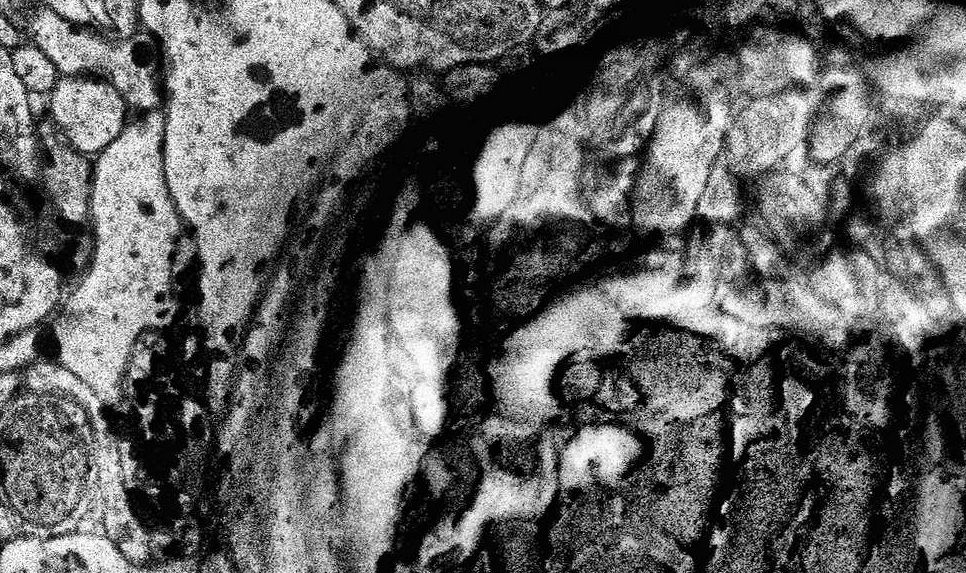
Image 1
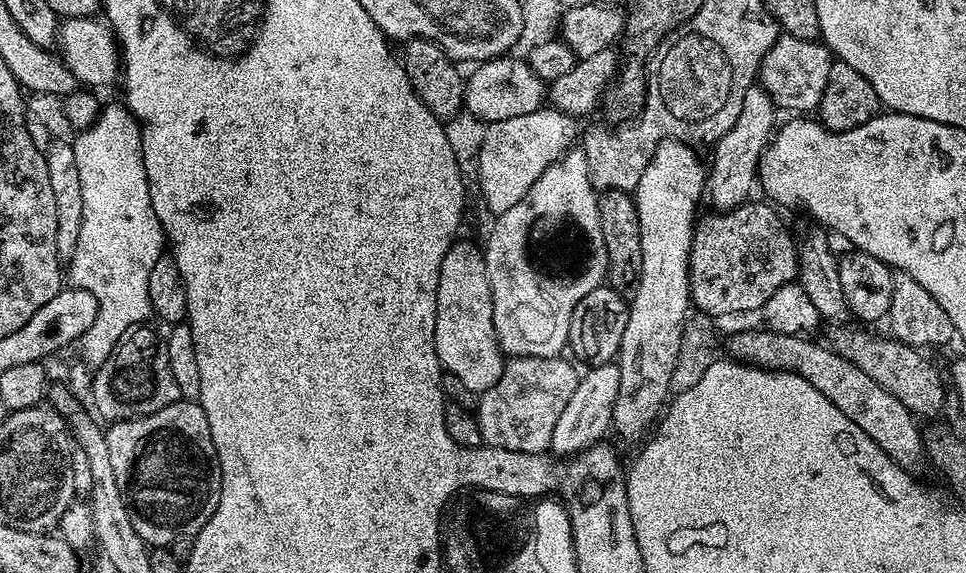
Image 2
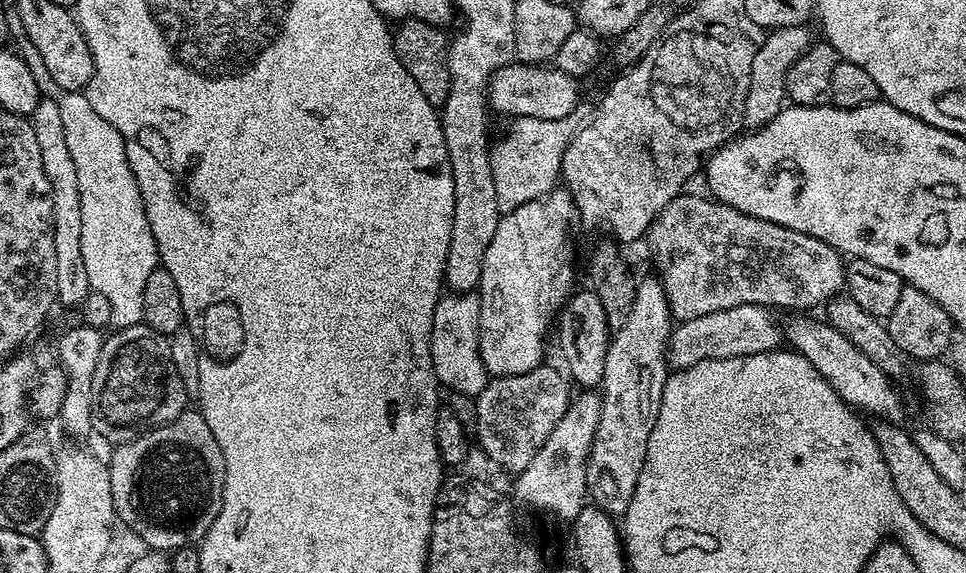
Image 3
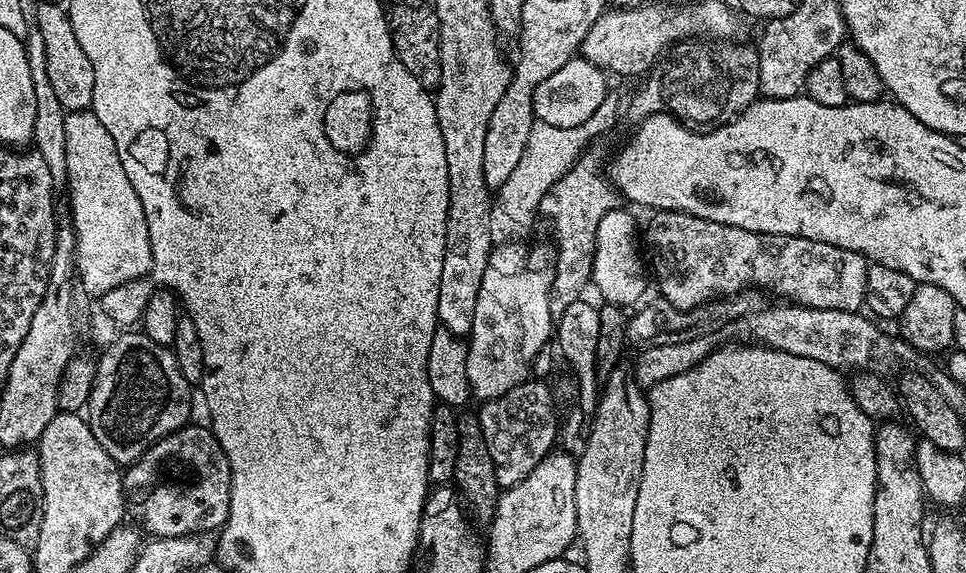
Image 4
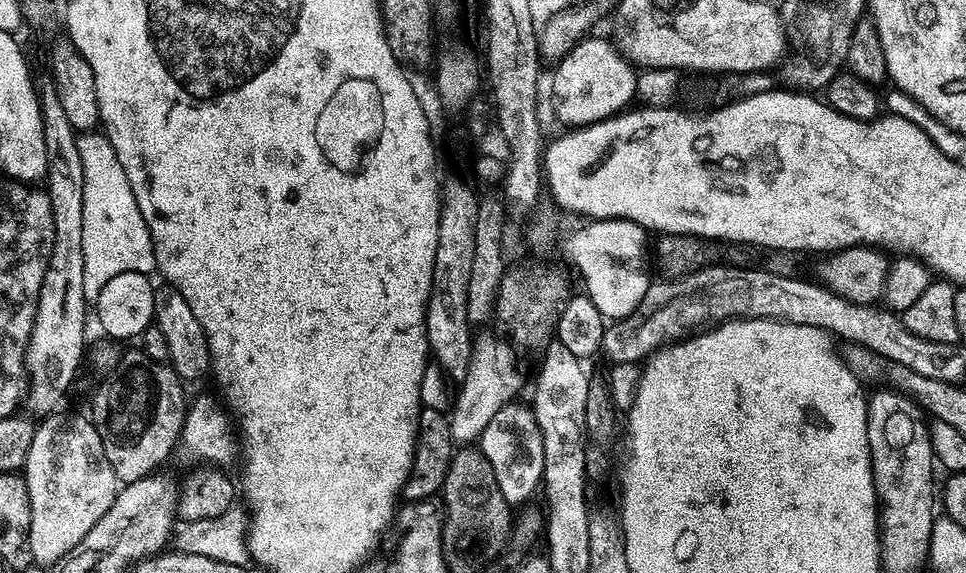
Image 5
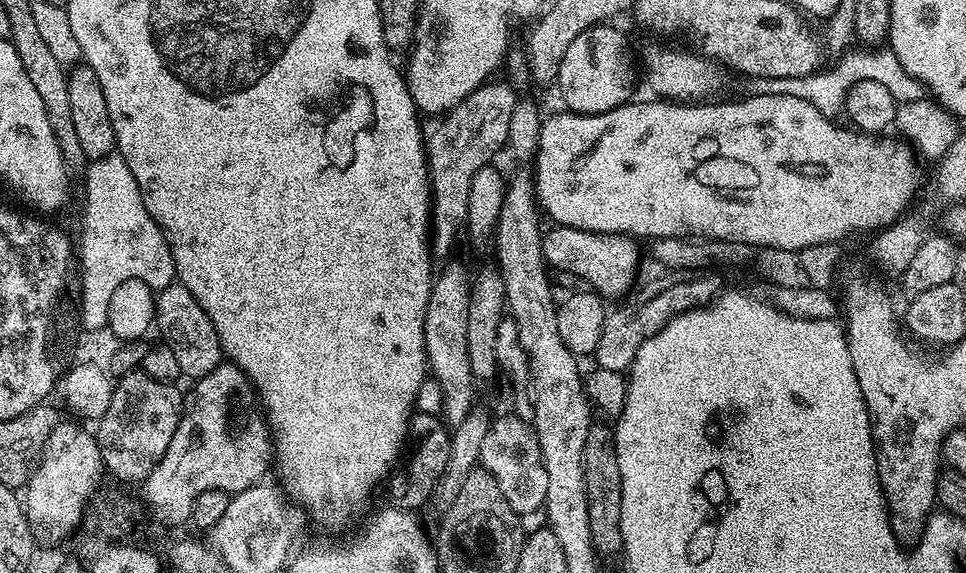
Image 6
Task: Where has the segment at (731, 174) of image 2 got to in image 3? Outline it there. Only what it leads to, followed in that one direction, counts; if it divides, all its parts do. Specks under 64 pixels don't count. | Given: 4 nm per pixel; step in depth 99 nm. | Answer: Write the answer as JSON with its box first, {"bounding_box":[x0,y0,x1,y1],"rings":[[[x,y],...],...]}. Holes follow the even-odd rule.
{"bounding_box":[743,26,812,130],"rings":[[[786,26],[774,28],[763,37],[758,46],[758,54],[754,54],[754,62],[750,65],[750,90],[746,90],[746,106],[744,107],[743,127],[755,130],[770,122],[779,112],[786,107],[788,91],[786,90],[786,78],[790,66],[800,60],[801,56],[812,47],[811,27]]]}

